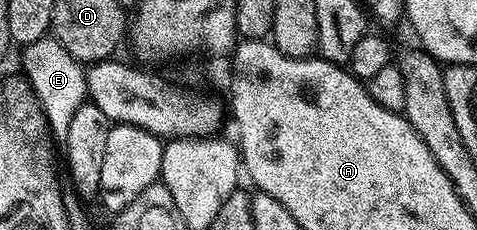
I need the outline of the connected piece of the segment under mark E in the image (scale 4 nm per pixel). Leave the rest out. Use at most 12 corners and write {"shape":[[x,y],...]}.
{"shape":[[54,37],[26,44],[26,86],[52,136],[88,102],[87,73]]}

